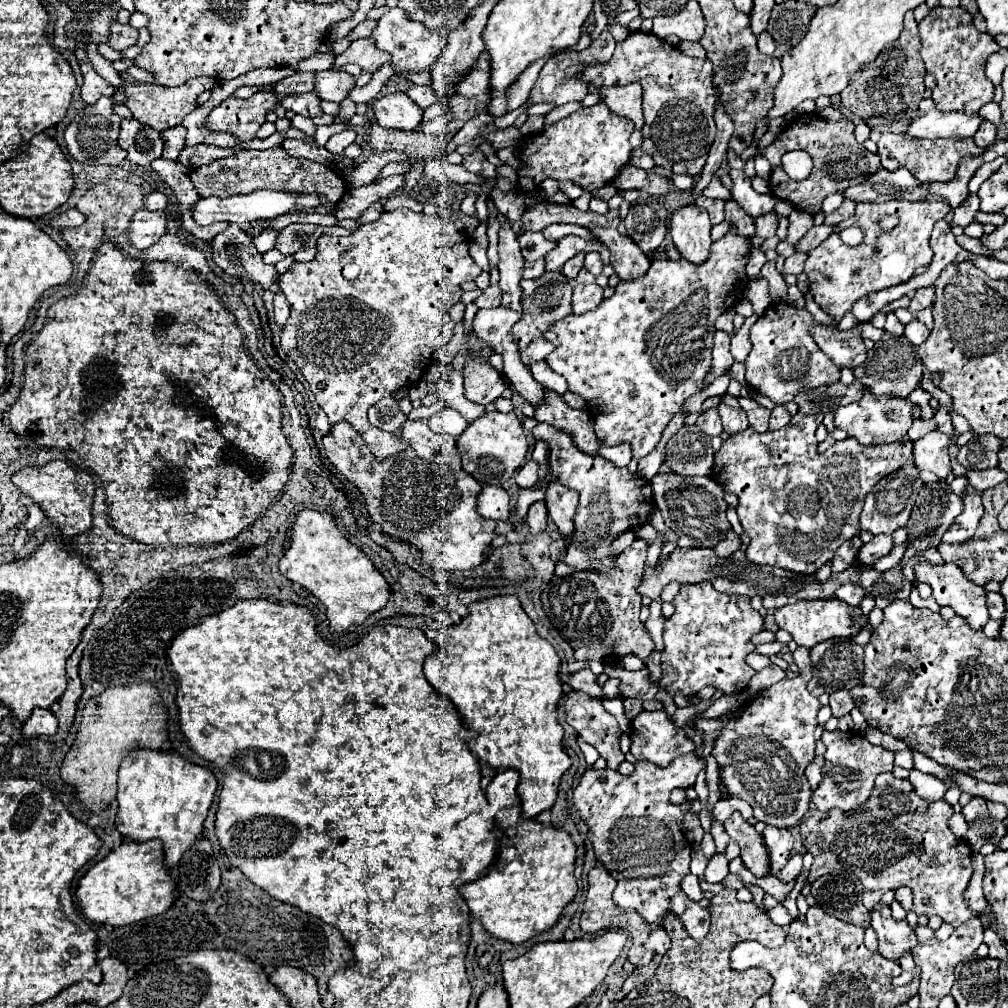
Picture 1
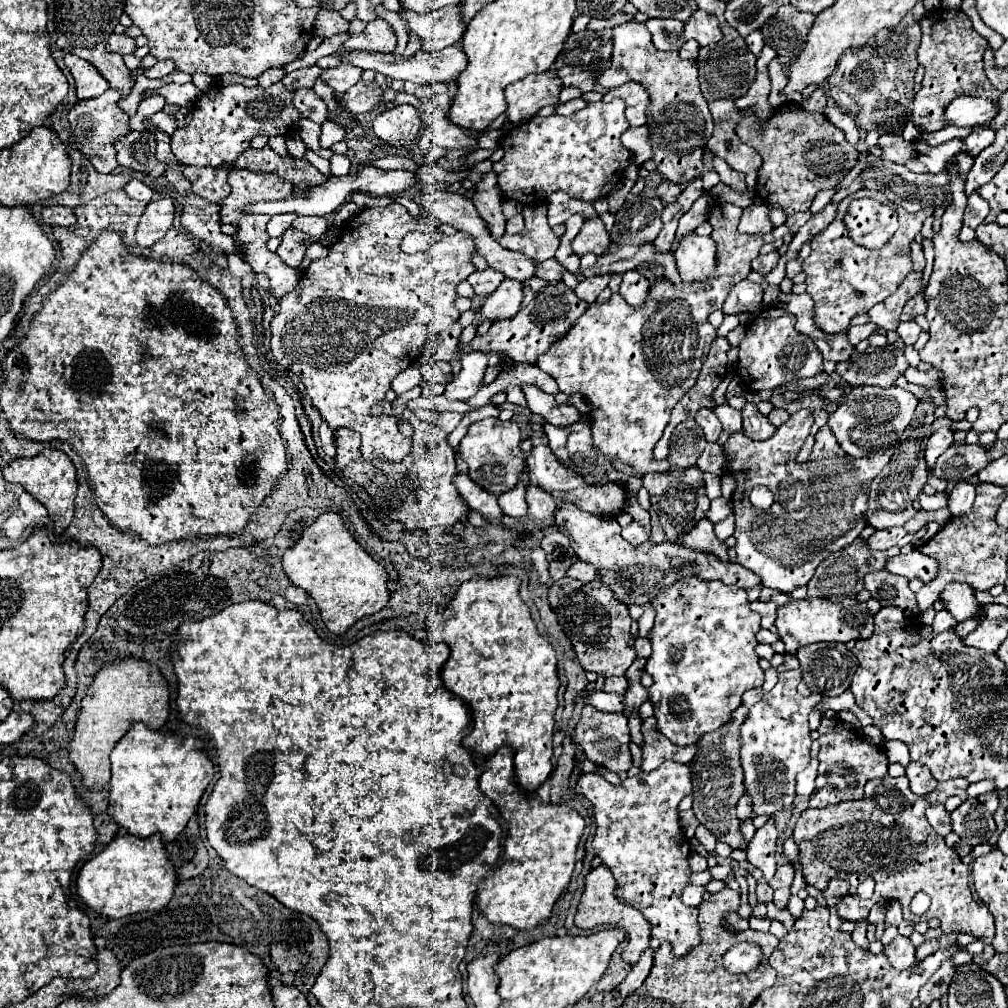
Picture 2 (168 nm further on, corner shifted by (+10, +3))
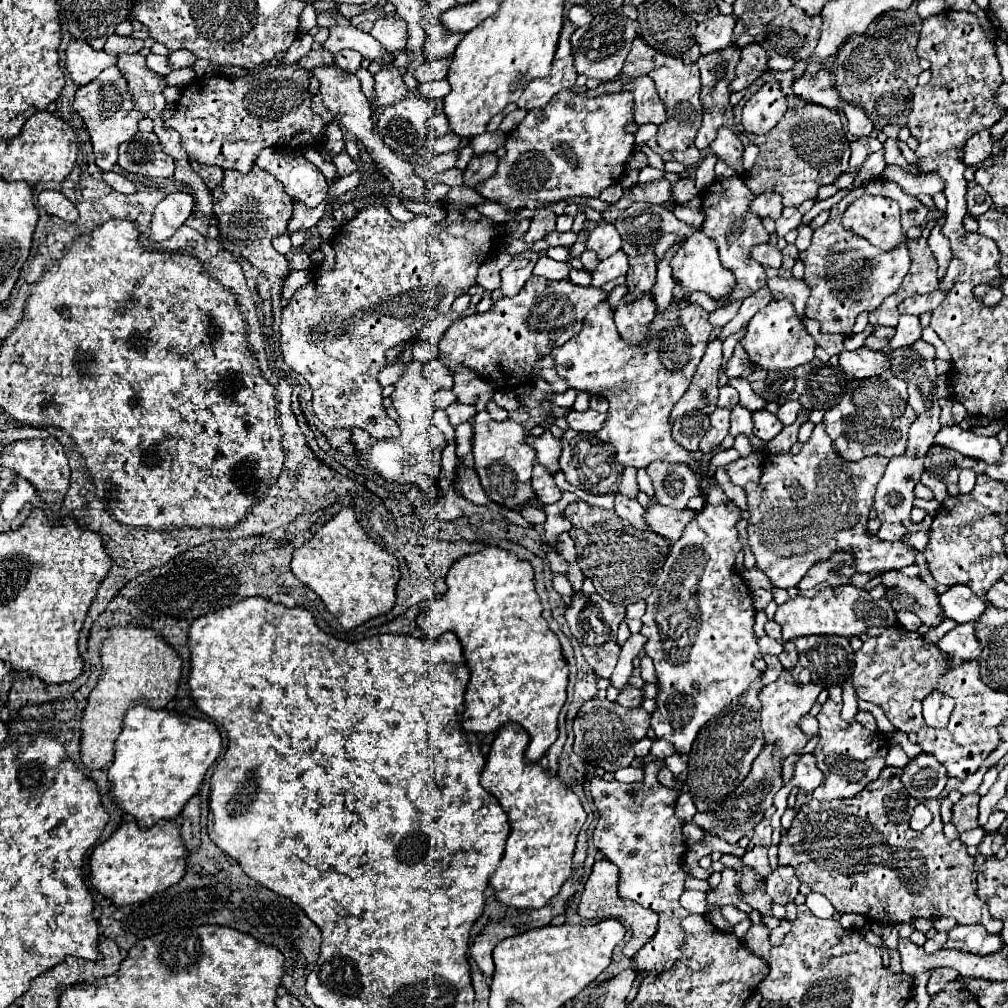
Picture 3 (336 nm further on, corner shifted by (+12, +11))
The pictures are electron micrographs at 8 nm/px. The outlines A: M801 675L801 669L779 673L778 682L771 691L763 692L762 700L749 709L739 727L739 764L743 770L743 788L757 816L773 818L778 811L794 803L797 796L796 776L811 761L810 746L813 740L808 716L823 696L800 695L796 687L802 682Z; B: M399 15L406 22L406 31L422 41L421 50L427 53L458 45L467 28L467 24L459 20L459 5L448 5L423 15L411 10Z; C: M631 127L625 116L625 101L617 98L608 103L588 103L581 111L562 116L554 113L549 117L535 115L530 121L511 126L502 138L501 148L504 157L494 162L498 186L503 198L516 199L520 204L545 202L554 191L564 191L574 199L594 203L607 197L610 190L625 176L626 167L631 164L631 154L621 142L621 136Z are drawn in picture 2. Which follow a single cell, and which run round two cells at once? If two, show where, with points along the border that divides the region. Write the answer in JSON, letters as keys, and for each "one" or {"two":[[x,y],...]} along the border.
{"A":"one","B":"one","C":"one"}

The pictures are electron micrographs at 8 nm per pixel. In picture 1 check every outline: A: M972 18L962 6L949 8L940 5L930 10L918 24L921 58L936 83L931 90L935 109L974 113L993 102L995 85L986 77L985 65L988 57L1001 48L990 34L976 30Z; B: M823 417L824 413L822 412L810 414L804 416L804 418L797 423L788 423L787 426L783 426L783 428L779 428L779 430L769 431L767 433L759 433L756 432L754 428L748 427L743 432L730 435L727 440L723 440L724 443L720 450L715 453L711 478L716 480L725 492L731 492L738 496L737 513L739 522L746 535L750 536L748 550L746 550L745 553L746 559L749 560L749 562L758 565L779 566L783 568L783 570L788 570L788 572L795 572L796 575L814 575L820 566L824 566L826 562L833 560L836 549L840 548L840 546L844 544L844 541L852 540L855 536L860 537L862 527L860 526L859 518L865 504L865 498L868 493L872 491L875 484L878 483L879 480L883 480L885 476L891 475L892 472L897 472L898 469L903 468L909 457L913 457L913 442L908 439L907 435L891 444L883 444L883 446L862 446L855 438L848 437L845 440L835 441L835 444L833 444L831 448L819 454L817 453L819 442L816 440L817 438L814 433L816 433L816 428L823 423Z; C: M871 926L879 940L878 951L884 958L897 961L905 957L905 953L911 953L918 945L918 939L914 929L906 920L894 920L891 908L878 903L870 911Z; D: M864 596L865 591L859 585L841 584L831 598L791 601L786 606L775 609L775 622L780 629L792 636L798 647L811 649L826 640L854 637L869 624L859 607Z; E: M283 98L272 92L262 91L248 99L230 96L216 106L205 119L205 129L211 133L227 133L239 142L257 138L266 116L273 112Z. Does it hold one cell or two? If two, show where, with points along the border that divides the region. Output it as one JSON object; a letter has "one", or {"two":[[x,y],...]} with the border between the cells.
{"A":"one","B":"one","C":"one","D":{"two":[[834,596],[849,605],[858,606]]},"E":"one"}

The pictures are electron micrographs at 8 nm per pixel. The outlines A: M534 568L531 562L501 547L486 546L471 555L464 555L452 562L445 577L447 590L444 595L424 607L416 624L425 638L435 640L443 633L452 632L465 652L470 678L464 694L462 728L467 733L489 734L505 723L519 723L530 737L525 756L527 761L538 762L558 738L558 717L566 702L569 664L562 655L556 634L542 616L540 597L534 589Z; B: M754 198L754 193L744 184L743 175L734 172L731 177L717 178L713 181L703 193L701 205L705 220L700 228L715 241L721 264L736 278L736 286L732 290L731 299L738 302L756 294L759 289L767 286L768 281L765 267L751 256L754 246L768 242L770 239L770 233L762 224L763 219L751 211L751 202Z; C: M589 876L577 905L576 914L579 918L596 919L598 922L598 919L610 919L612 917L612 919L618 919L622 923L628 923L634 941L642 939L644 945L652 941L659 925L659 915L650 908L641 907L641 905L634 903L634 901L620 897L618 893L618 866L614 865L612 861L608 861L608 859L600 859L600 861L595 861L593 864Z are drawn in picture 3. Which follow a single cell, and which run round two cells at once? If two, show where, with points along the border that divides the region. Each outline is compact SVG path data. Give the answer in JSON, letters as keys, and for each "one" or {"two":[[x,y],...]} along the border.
{"A":"one","B":"one","C":"one"}

